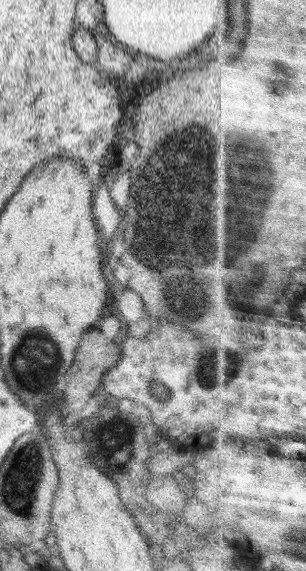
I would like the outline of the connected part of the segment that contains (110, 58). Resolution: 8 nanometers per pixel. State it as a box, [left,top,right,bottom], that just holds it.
[94,18,130,79]

